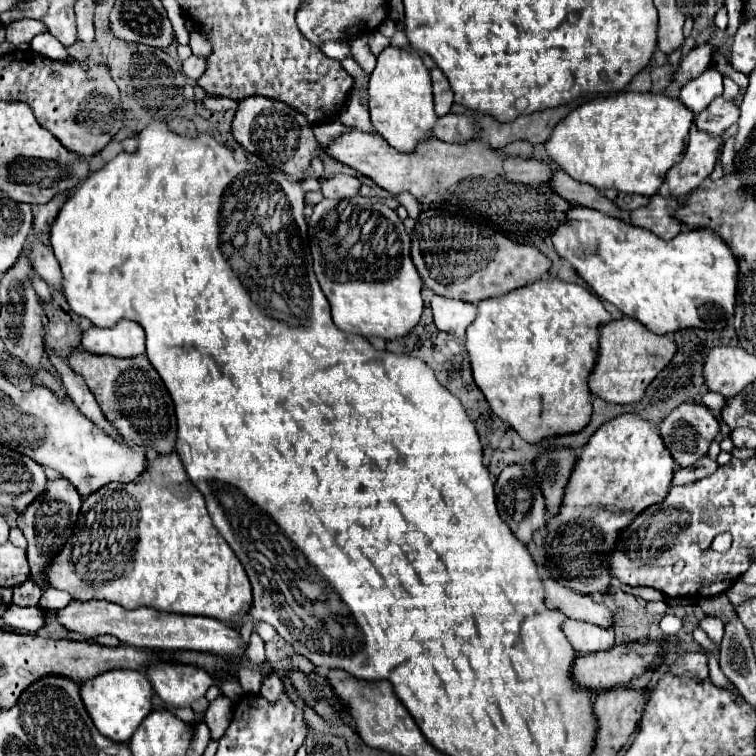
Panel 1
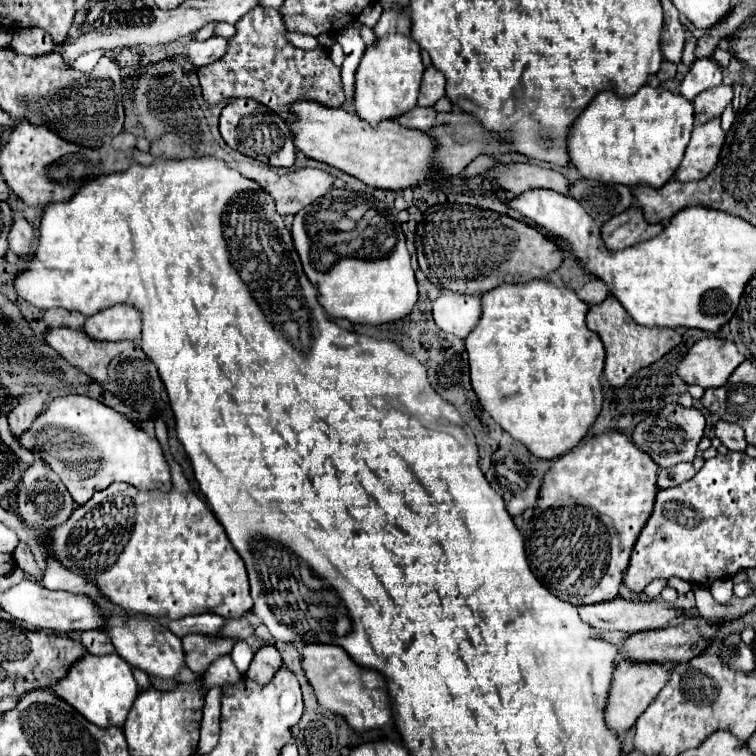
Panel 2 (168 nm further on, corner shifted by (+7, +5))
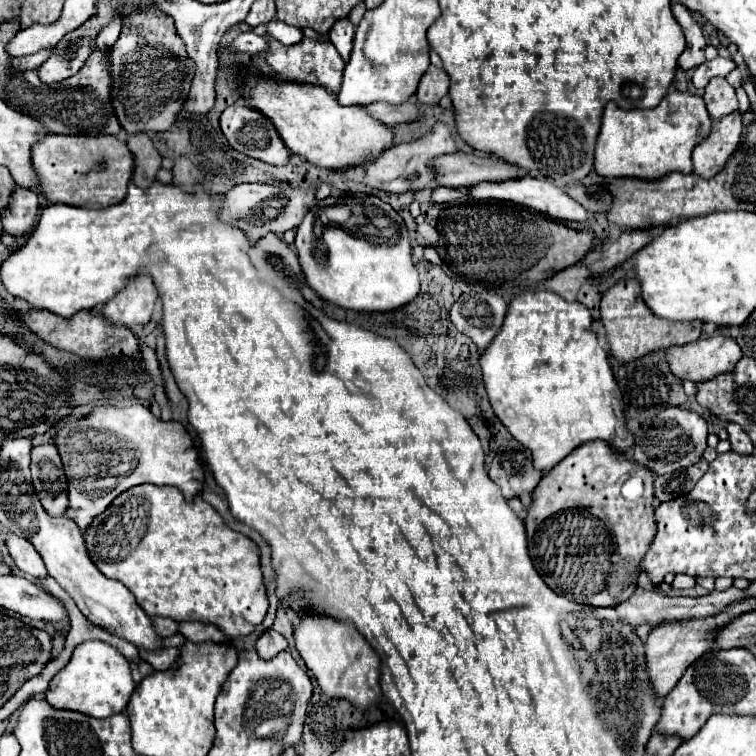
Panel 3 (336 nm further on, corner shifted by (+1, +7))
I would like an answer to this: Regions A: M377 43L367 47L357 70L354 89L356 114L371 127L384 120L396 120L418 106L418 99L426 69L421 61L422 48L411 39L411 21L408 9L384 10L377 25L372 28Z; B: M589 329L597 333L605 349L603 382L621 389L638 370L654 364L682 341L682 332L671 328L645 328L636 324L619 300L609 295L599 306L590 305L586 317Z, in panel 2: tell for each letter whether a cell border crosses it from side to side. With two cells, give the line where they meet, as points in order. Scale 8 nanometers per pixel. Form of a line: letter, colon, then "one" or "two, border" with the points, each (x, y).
A: one
B: one

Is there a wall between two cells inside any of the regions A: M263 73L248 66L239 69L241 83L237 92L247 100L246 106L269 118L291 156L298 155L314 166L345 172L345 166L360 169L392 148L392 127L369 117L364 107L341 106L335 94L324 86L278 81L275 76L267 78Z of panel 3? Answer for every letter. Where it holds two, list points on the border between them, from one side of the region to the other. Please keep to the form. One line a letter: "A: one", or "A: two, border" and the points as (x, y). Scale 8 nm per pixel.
A: one

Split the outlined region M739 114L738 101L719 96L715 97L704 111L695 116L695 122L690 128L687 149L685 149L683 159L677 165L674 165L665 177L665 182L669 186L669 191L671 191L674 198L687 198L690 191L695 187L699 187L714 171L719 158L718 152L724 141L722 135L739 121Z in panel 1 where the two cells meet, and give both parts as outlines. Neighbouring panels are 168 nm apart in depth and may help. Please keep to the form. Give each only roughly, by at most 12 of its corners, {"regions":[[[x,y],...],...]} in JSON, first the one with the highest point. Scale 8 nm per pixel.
{"regions":[[[715,97],[695,125],[722,136],[739,121],[739,103]],[[693,123],[682,161],[665,177],[687,198],[716,167],[723,141]]]}

